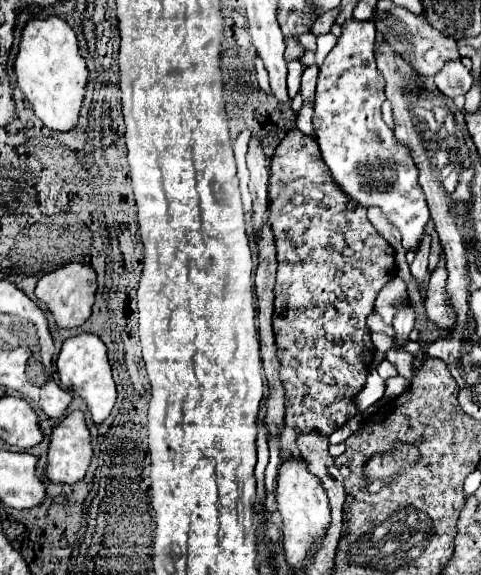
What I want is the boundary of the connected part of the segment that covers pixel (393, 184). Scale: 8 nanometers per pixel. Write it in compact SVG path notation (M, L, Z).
M351 19L343 25L343 35L335 49L319 67L313 127L317 143L321 139L321 155L341 189L363 207L377 205L401 231L405 251L417 251L431 215L409 151L395 141L391 129L381 119L385 89L383 75L375 65L373 43L375 25L371 21Z

